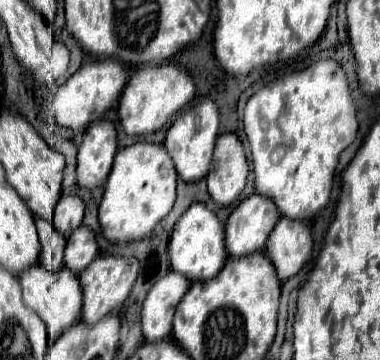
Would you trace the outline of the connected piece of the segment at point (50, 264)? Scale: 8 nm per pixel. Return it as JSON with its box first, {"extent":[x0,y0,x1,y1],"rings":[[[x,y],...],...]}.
{"extent":[35,218,67,272],"rings":[[[35,218],[35,224],[37,224],[37,232],[39,232],[39,242],[41,242],[39,264],[49,272],[63,268],[63,250],[65,250],[67,238],[63,234],[59,234],[53,228],[53,224],[49,224],[43,218]]]}

